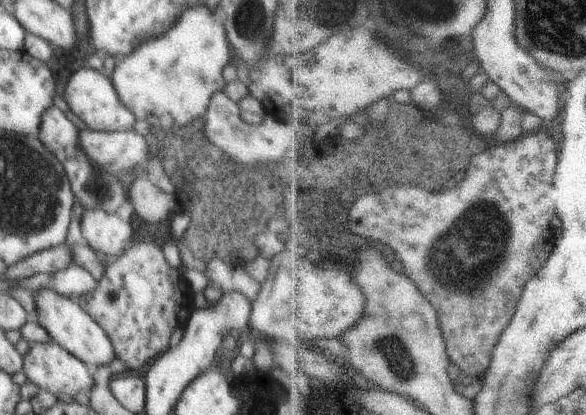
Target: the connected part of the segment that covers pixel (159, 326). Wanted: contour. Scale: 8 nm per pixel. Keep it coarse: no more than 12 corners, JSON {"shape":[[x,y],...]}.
{"shape":[[132,242],[79,307],[126,373],[161,356],[195,293]]}

